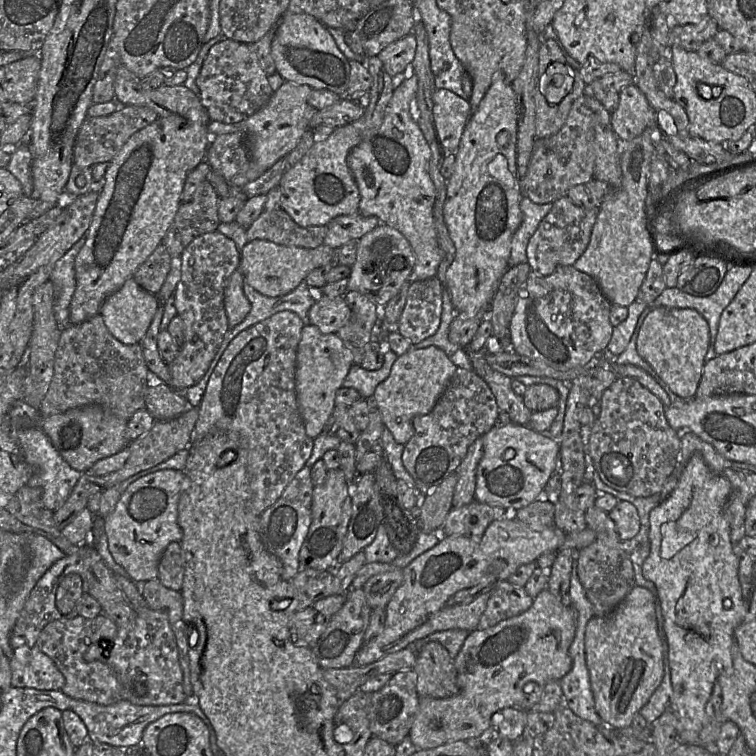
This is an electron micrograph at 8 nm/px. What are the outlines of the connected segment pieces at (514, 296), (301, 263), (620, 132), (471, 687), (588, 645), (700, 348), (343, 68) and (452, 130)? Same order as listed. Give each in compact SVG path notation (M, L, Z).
M525 262L509 267L503 274L488 310L493 327L492 337L499 340L510 334L511 319L530 271L530 265Z
M253 240L240 250L238 270L249 286L268 297L284 296L294 290L314 269L335 262L336 251L320 245L314 249L283 246L267 240Z
M632 82L619 92L619 104L611 113L611 127L621 143L627 143L651 130L655 113L646 96Z
M548 588L542 590L525 612L500 621L487 629L472 630L454 658L459 692L451 697L437 699L421 697L418 711L408 737L417 749L432 749L442 744L465 740L478 746L491 729L492 715L507 707L519 707L526 693L526 685L545 685L564 677L572 668L569 647L576 632L576 614L573 609L552 594Z
M635 586L609 615L590 619L586 625L585 654L597 713L609 727L630 727L634 715L664 676L663 645L652 592Z
M659 306L649 312L640 328L637 352L674 394L690 400L696 396L709 343L709 325L699 312Z
M286 11L275 26L271 55L276 72L285 80L308 85L312 89L327 89L346 97L350 81L350 63L338 48L333 36L311 15Z
M447 89L433 93L433 122L437 139L445 154L454 153L471 115L469 101Z

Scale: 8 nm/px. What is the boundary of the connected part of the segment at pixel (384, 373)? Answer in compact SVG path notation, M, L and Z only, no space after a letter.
M385 347L383 366L374 371L353 364L343 381L343 387L356 389L363 399L373 399L377 386L388 378L398 355Z

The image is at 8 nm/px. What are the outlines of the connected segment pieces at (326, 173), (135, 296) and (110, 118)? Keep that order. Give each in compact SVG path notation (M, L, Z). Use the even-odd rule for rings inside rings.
M378 56L365 57L365 65L372 76L372 85L368 92L370 103L363 116L350 124L335 127L327 138L316 140L300 161L284 172L279 181L280 207L300 227L327 226L336 217L358 213L360 195L346 158L352 148L380 126L394 91L392 77L385 71Z
M130 278L103 302L100 315L109 332L125 345L138 344L146 334L160 302Z
M123 106L110 115L87 117L82 123L73 147L72 165L79 168L93 167L99 163L109 163L120 151L131 135L153 123L158 115L145 106Z

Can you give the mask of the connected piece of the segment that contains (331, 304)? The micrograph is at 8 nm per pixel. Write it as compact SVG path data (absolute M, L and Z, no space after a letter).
M321 289L314 290L312 296L315 298L314 305L309 310L309 321L322 333L337 333L350 320L351 309L343 297L329 298L322 295Z

